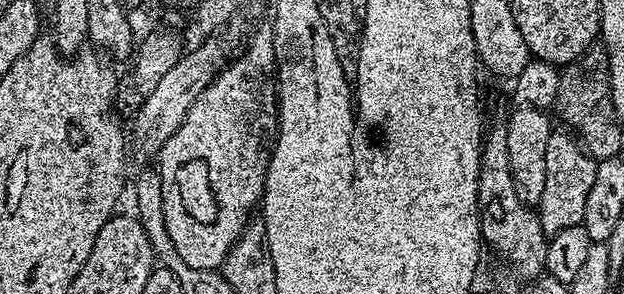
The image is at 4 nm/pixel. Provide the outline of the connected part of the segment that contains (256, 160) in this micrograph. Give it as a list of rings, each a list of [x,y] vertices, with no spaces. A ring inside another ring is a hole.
[[[264,26],[264,28],[258,29],[249,38],[248,45],[244,48],[244,53],[236,61],[234,60],[217,71],[216,80],[210,82],[206,86],[205,92],[193,102],[184,121],[174,130],[174,134],[170,135],[169,140],[160,147],[158,153],[158,159],[160,159],[158,171],[162,182],[162,206],[165,207],[166,228],[169,231],[171,241],[174,242],[175,249],[178,250],[179,257],[182,258],[182,262],[186,262],[186,266],[194,266],[194,270],[219,269],[223,265],[226,254],[234,246],[236,239],[248,227],[250,217],[253,215],[251,212],[255,208],[257,211],[264,195],[268,163],[272,157],[272,146],[278,131],[278,69],[276,67],[276,51],[274,50],[274,38],[272,37],[271,27]]]

